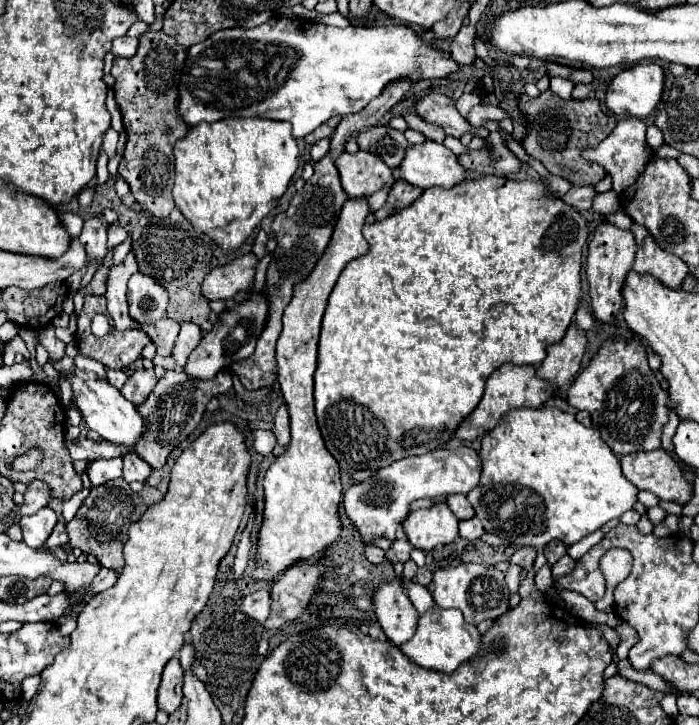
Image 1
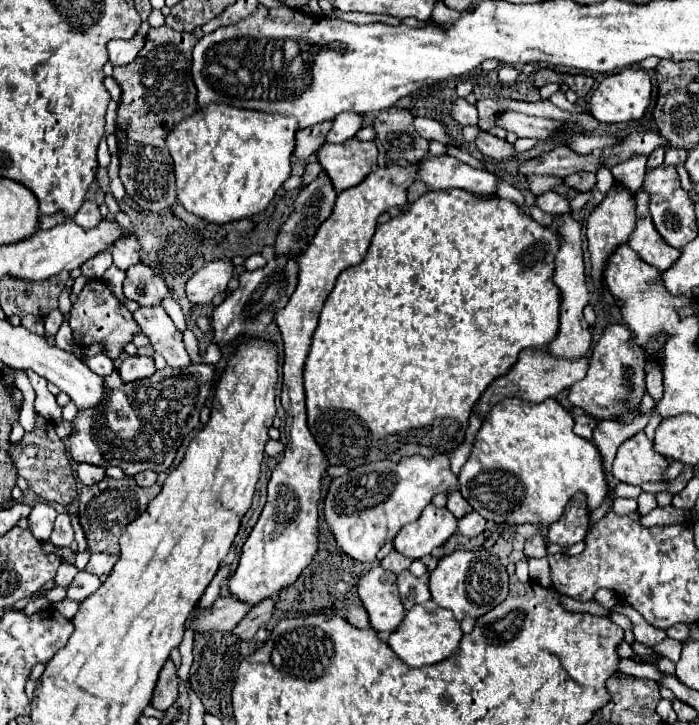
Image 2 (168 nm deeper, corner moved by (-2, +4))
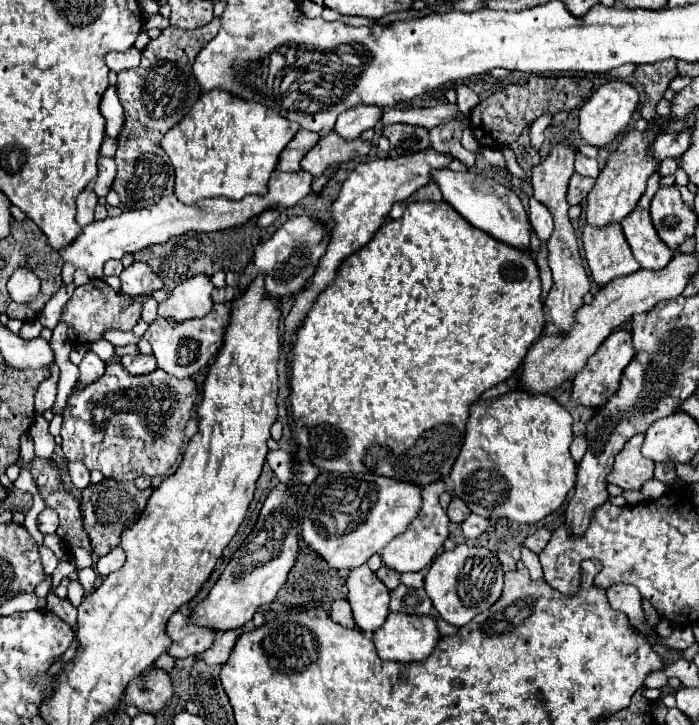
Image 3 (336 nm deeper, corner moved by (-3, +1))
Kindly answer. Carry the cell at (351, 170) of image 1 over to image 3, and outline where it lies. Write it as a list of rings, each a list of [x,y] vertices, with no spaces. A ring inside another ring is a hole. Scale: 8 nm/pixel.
[[[328,133],[324,135],[304,157],[304,161],[300,163],[304,171],[308,171],[314,177],[324,175],[332,165],[340,165],[340,163],[348,163],[352,159],[360,159],[364,155],[368,155],[370,151],[370,143],[356,139],[356,141],[346,141],[336,133]]]

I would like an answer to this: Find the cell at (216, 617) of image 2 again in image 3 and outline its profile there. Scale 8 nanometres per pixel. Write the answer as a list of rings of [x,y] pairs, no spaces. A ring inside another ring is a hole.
[[[176,611],[166,625],[166,631],[172,639],[172,647],[168,649],[168,653],[176,659],[184,659],[192,655],[198,657],[218,637],[216,631],[208,631],[208,627],[196,627],[194,623],[188,623],[188,619],[190,613]]]

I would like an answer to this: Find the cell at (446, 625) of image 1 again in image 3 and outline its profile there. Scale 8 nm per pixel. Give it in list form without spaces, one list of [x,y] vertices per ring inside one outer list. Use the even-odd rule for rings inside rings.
[[[390,613],[386,623],[374,631],[374,643],[378,649],[378,655],[386,661],[400,661],[400,663],[412,663],[412,661],[424,661],[428,655],[432,655],[434,647],[440,641],[436,615],[404,615],[404,613]]]

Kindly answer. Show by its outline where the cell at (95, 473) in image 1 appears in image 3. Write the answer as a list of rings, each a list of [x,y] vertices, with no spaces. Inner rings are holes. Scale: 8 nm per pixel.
[[[80,461],[68,463],[68,473],[70,473],[70,479],[72,479],[74,487],[86,489],[90,485],[90,471],[84,463],[80,463]]]

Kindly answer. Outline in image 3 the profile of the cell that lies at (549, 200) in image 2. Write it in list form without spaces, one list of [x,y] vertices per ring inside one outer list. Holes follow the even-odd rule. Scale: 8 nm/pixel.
[[[534,197],[530,199],[530,223],[532,223],[532,227],[536,229],[536,233],[542,241],[546,241],[550,237],[550,233],[552,233],[552,213],[546,207],[542,207],[542,203]]]

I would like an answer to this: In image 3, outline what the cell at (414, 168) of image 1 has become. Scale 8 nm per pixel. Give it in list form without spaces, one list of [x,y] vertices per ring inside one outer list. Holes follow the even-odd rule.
[[[436,169],[432,171],[432,181],[440,187],[442,197],[446,203],[450,203],[464,219],[468,219],[472,225],[480,227],[488,235],[514,245],[518,249],[528,249],[530,243],[530,223],[528,215],[514,191],[500,185],[498,181],[478,175],[474,171],[450,171],[450,169]]]

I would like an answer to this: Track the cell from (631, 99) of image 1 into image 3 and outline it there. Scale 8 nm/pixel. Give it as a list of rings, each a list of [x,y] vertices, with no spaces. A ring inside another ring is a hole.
[[[612,79],[604,85],[600,85],[592,93],[592,97],[580,107],[580,125],[578,125],[578,129],[580,129],[582,137],[594,147],[606,147],[632,121],[632,115],[636,113],[638,103],[640,103],[640,93],[626,81]]]

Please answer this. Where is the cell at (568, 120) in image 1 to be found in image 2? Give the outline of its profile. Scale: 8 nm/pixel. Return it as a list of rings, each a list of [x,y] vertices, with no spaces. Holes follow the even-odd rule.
[[[581,172],[581,174],[573,174],[573,176],[567,176],[565,182],[575,188],[577,192],[589,192],[593,186],[595,186],[595,176],[591,176],[589,172]]]

